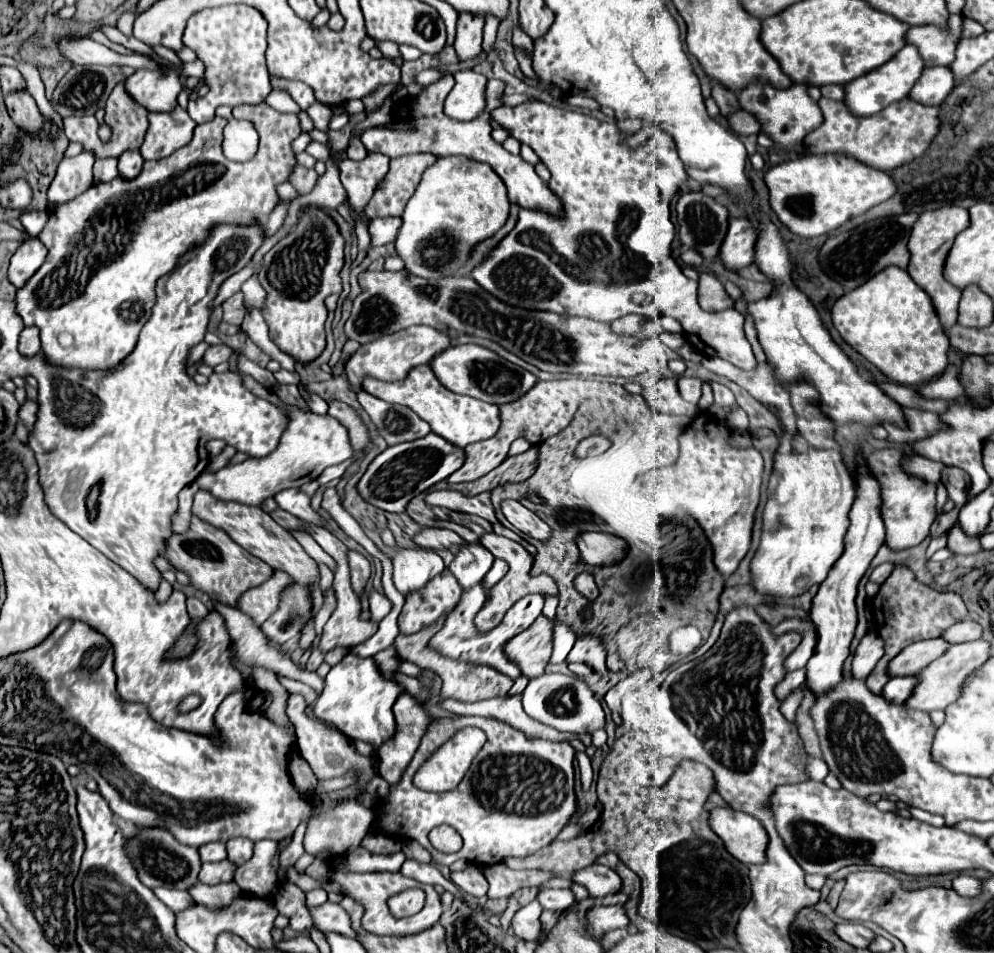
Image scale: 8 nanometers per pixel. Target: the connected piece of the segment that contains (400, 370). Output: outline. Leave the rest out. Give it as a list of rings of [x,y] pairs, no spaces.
[[[406,327],[402,331],[396,331],[394,335],[384,335],[374,343],[362,345],[346,363],[346,375],[350,385],[362,385],[364,377],[372,375],[376,379],[384,381],[396,381],[408,375],[412,367],[430,363],[434,355],[442,353],[444,347],[450,347],[452,339],[444,331],[430,329],[430,327]]]

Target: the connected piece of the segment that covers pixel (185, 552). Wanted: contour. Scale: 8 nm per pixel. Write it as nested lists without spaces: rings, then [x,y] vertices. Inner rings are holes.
[[[192,517],[192,525],[182,535],[172,535],[166,541],[166,553],[164,557],[174,565],[176,571],[186,571],[192,579],[192,585],[204,593],[210,595],[210,599],[236,607],[238,599],[252,587],[262,585],[268,581],[274,573],[274,569],[266,563],[262,563],[258,557],[250,555],[246,549],[242,549],[238,543],[234,543],[226,531]]]

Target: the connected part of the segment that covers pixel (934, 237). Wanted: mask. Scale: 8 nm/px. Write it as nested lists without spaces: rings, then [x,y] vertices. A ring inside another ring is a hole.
[[[940,207],[934,211],[924,211],[918,217],[918,221],[914,223],[914,229],[908,239],[908,251],[912,255],[908,271],[910,271],[912,279],[932,297],[932,301],[938,309],[938,317],[946,331],[956,323],[956,311],[958,311],[958,301],[960,301],[962,291],[946,281],[942,269],[944,269],[946,255],[948,255],[956,235],[962,233],[968,227],[968,223],[970,223],[970,219],[968,219],[968,211],[964,207]]]

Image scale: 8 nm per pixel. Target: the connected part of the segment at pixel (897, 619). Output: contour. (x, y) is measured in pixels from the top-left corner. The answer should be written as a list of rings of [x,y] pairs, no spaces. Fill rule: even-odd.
[[[898,565],[892,571],[892,575],[880,585],[880,591],[872,599],[872,611],[874,611],[874,629],[886,643],[884,657],[878,661],[878,665],[874,667],[874,671],[866,679],[868,689],[876,695],[880,695],[884,685],[890,681],[888,663],[906,645],[910,645],[914,641],[922,641],[922,639],[940,637],[942,631],[946,631],[946,627],[954,625],[958,621],[964,621],[968,617],[968,609],[966,609],[960,595],[956,595],[956,593],[938,593],[938,591],[930,589],[928,585],[920,583],[914,577],[914,573],[904,565]]]

